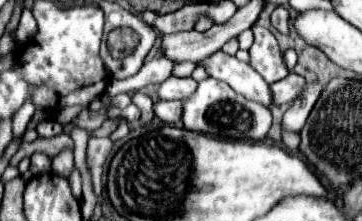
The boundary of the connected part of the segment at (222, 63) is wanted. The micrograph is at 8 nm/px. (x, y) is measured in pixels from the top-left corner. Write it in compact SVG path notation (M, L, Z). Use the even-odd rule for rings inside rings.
M215 52L213 56L199 62L207 70L211 78L227 82L235 92L243 94L249 100L255 100L263 106L271 104L271 92L267 82L245 62L239 62L235 56L221 52Z

